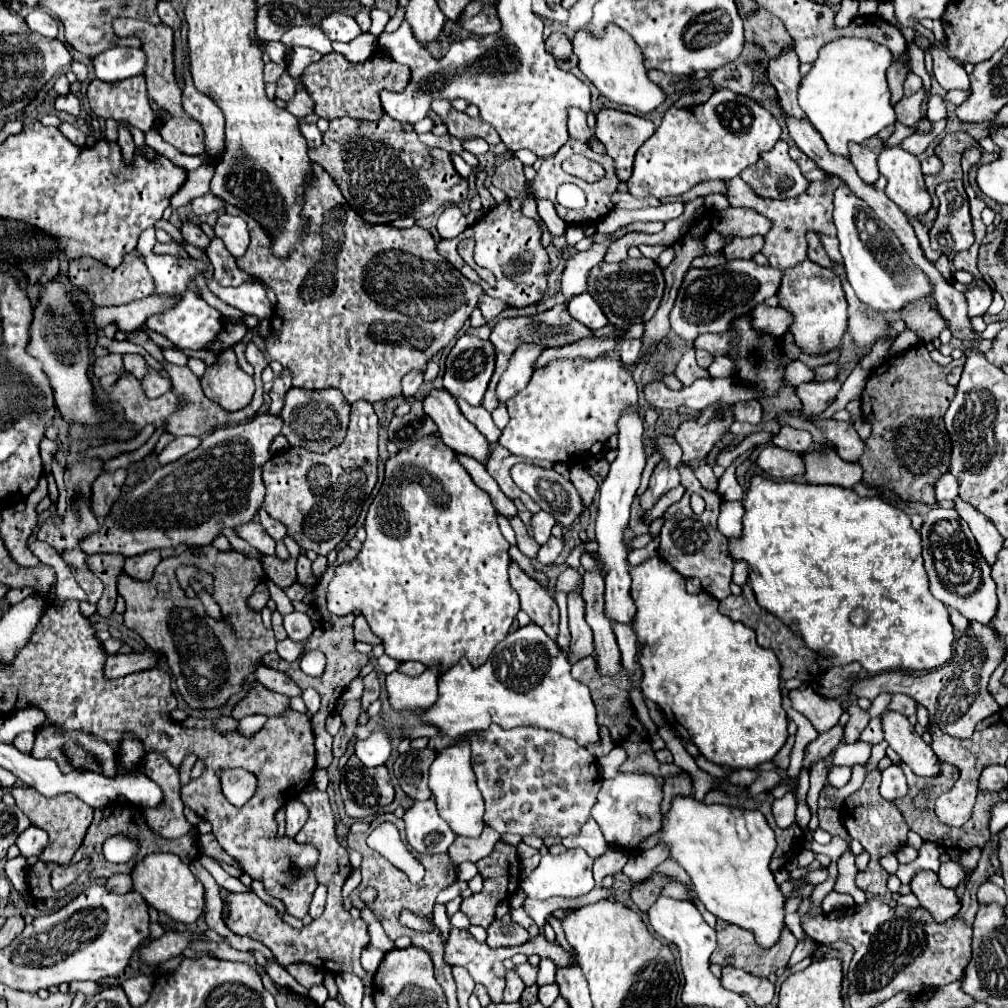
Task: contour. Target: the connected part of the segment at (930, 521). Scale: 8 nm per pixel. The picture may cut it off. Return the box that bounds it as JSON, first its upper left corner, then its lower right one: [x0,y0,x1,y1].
[919,508,997,624]

